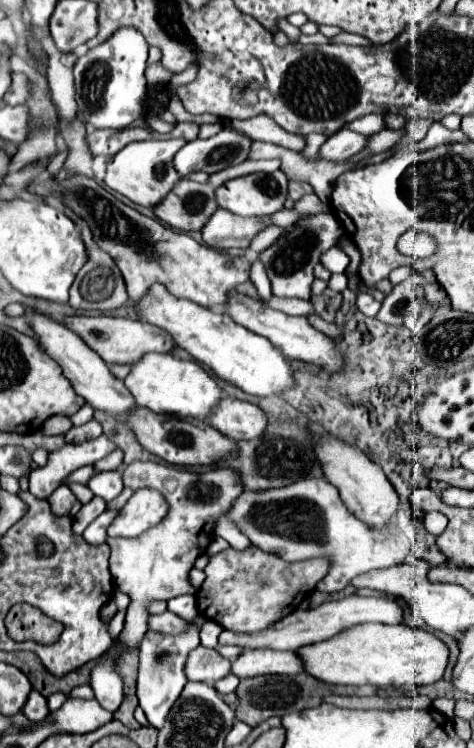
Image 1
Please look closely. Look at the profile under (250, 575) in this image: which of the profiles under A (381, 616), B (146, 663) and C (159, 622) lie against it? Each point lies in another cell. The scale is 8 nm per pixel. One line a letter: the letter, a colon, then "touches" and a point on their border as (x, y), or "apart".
A: touches (260, 629)
B: touches (197, 606)
C: apart

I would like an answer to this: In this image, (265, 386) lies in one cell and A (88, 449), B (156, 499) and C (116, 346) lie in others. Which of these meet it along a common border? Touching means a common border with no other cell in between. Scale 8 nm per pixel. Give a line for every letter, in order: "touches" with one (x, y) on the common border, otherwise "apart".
A: apart
B: apart
C: touches (158, 327)

